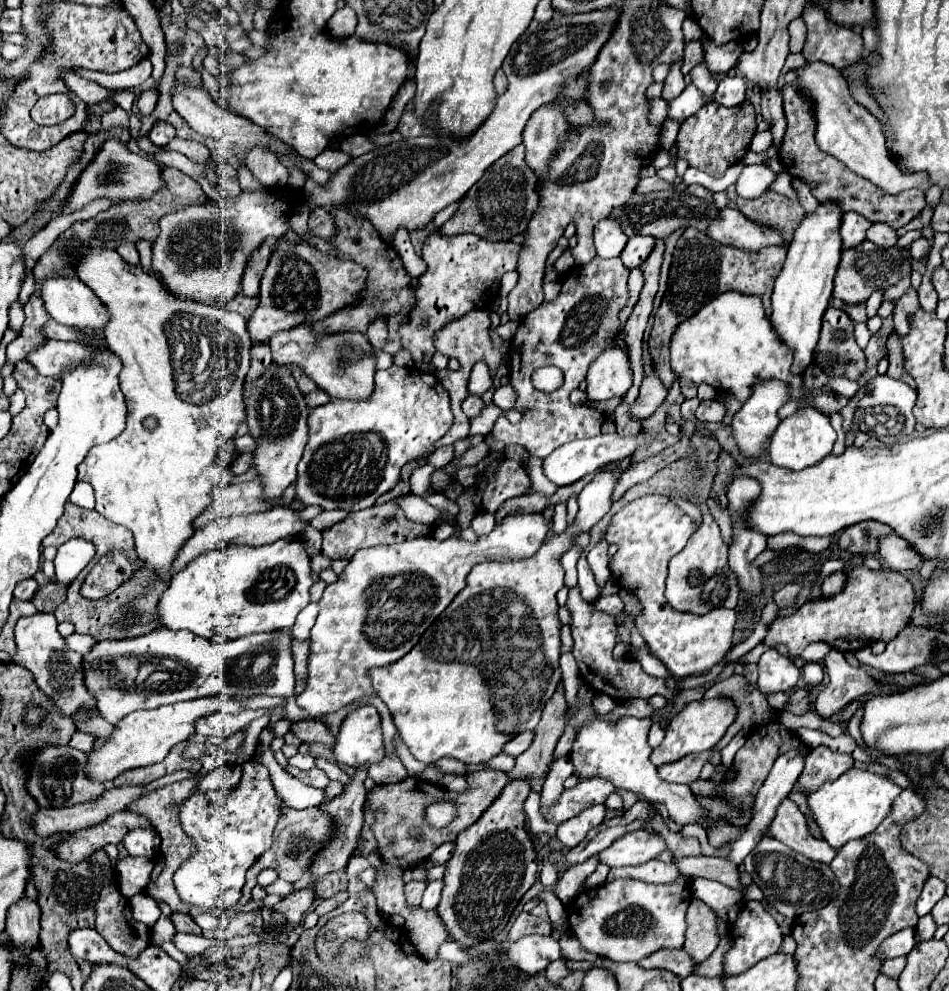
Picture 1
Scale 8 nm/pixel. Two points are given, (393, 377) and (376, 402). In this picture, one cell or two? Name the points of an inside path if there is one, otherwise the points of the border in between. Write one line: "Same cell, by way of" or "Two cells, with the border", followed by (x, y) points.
Same cell, by way of (393, 391)

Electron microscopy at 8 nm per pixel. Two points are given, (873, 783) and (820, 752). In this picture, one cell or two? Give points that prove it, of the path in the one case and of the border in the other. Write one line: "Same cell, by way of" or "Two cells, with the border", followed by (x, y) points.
Two cells, with the border (807, 797), (813, 791), (816, 791), (817, 787), (826, 782), (833, 782), (840, 778), (844, 772), (855, 768)

